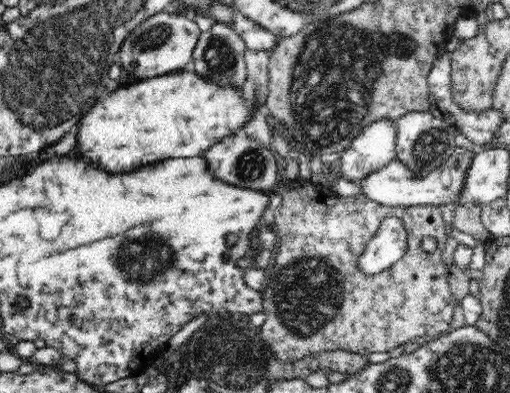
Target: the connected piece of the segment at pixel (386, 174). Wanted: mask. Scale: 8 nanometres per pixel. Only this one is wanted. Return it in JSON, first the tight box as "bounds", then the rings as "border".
{"bounds":[354,147,481,207],"border":[[[476,147],[475,150],[464,154],[454,152],[444,165],[421,178],[415,178],[398,158],[394,158],[386,167],[374,171],[374,173],[368,173],[366,177],[356,179],[354,182],[360,186],[360,194],[364,194],[364,197],[388,207],[408,207],[418,204],[440,206],[444,203],[452,203],[456,201],[458,193],[462,191],[462,179],[466,173],[466,167],[472,161],[472,155],[481,150],[481,147]]]}

